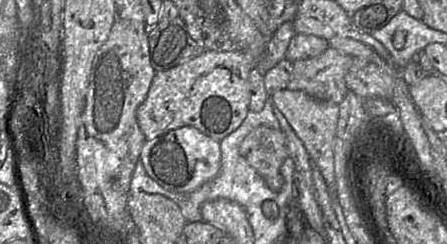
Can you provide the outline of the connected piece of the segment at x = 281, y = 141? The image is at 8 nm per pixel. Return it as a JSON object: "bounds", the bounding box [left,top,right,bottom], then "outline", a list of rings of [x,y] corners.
{"bounds":[239,127,289,192],"outline":[[[256,127],[242,141],[239,153],[263,178],[268,188],[279,192],[284,185],[281,167],[289,158],[287,138],[281,129]]]}

